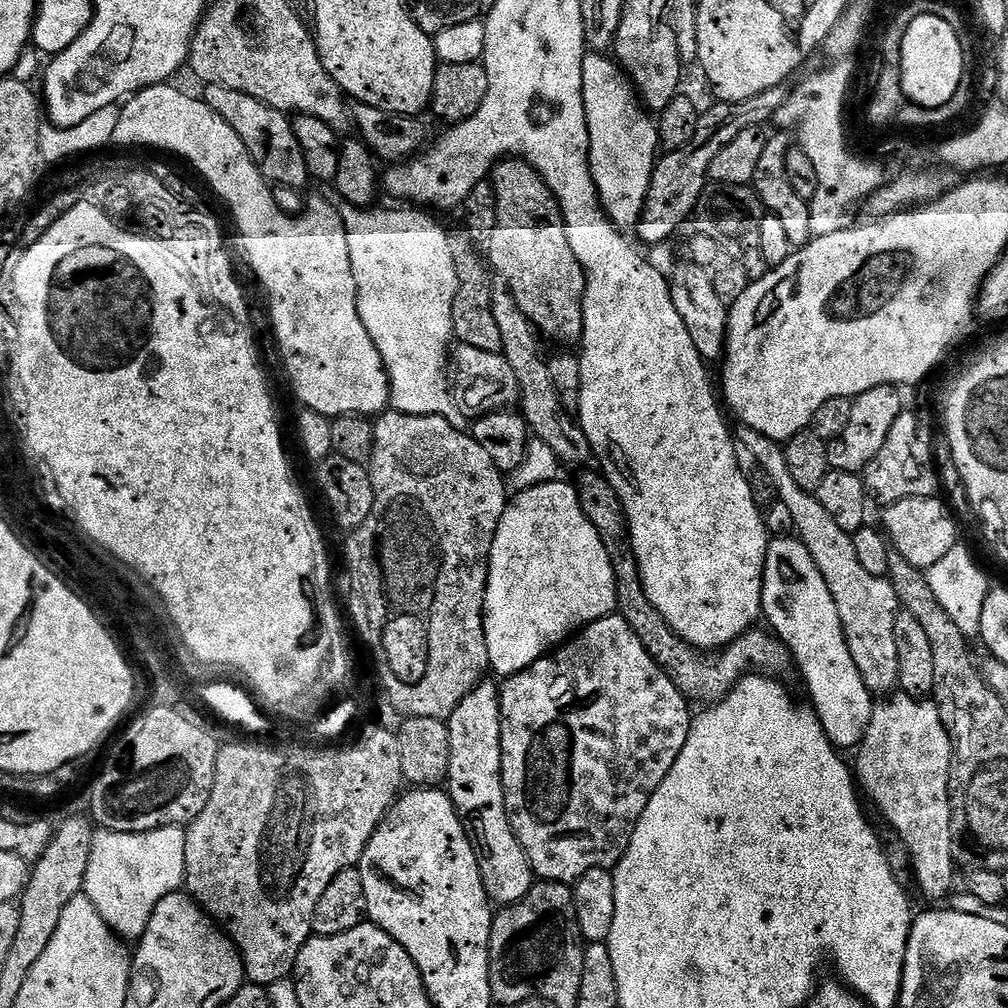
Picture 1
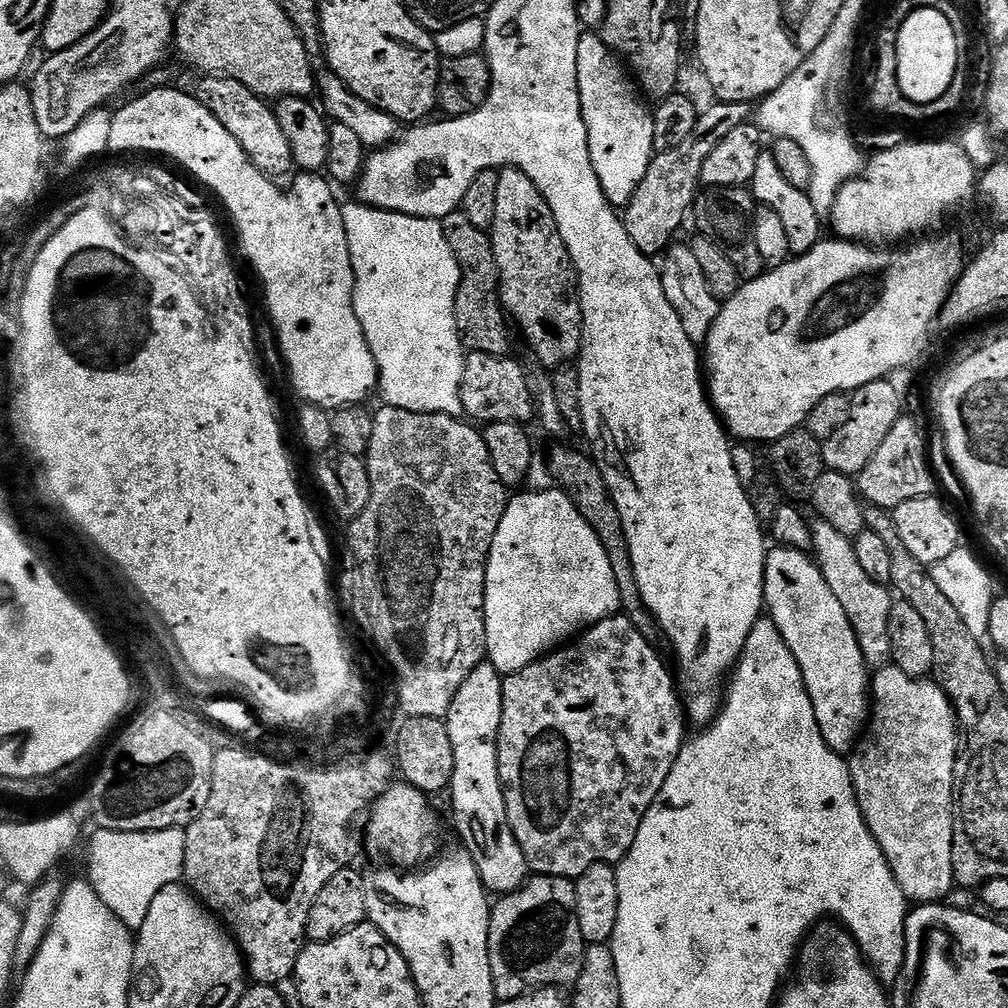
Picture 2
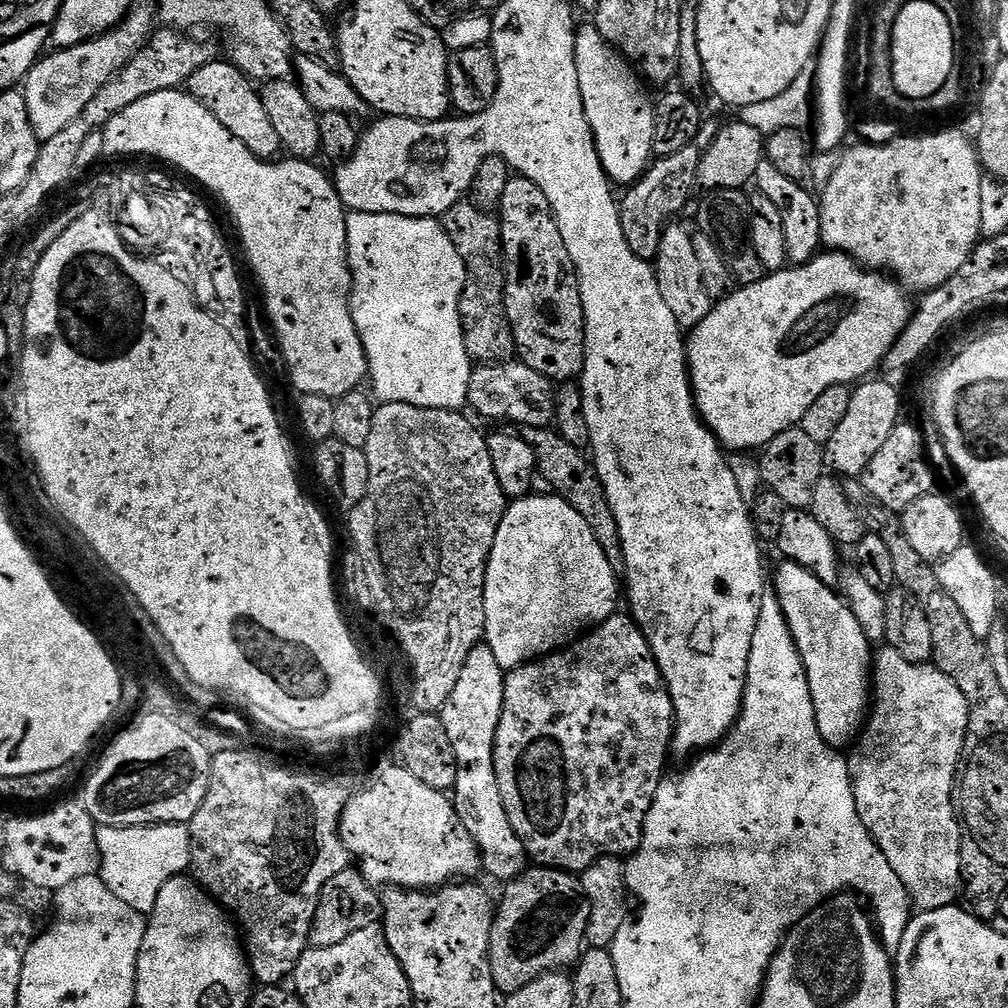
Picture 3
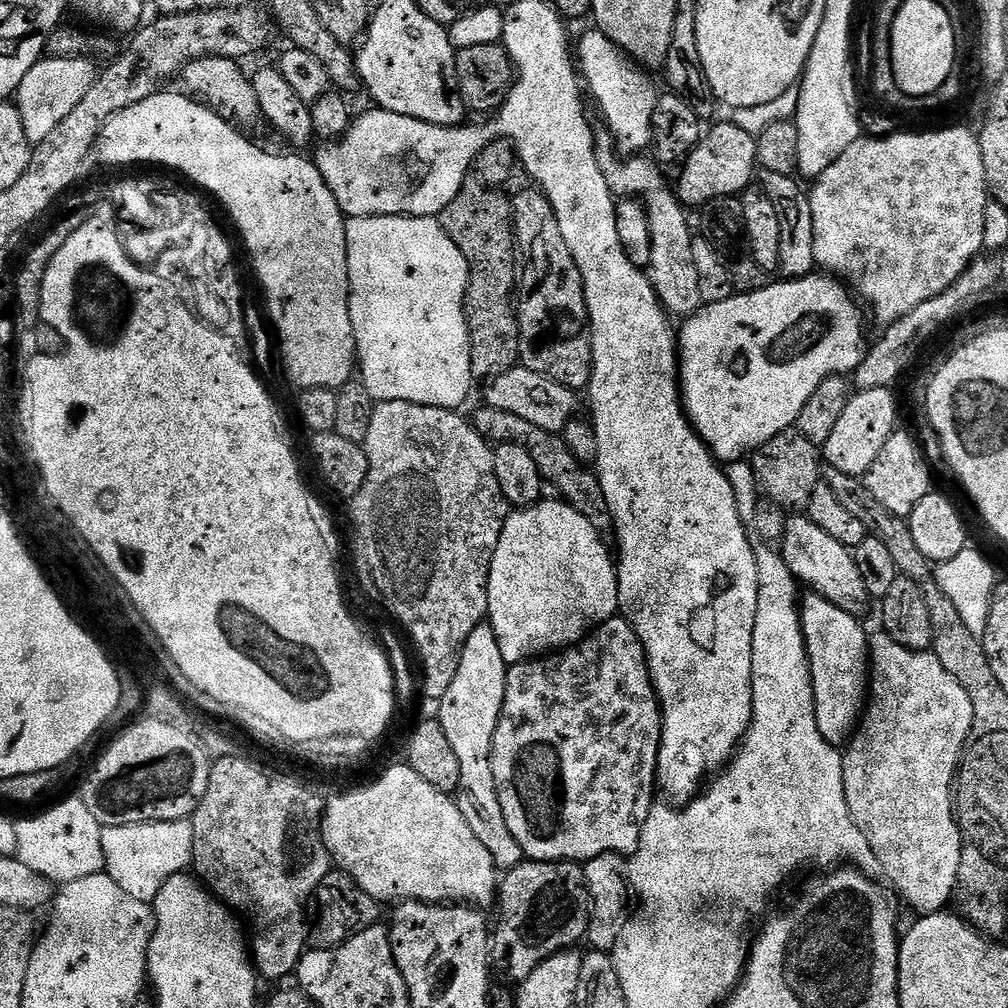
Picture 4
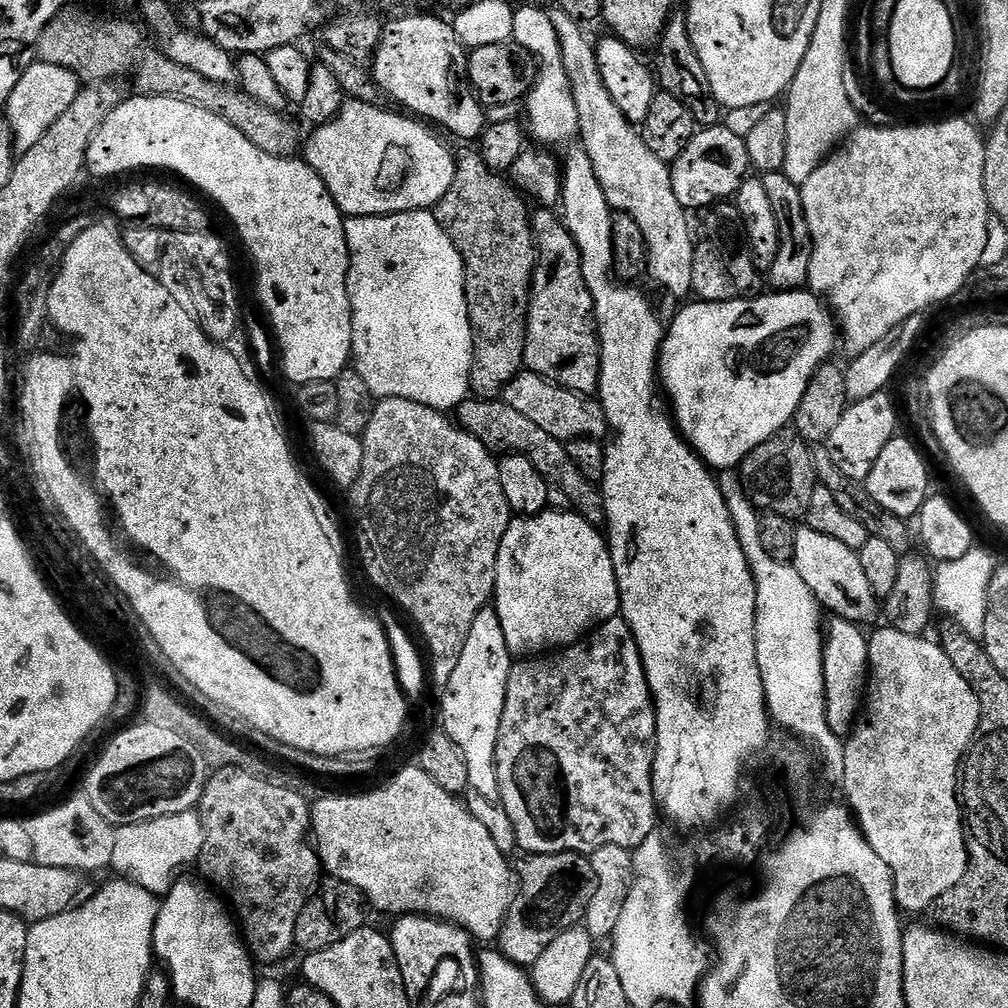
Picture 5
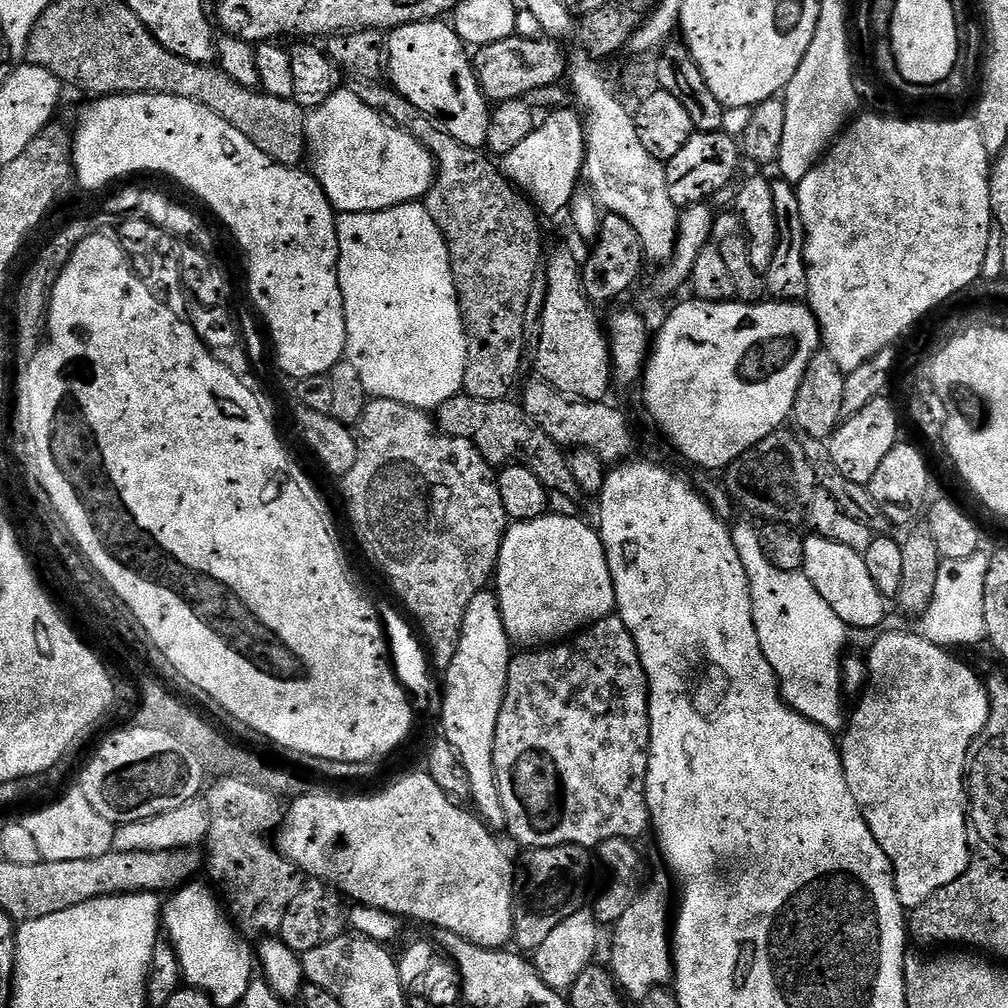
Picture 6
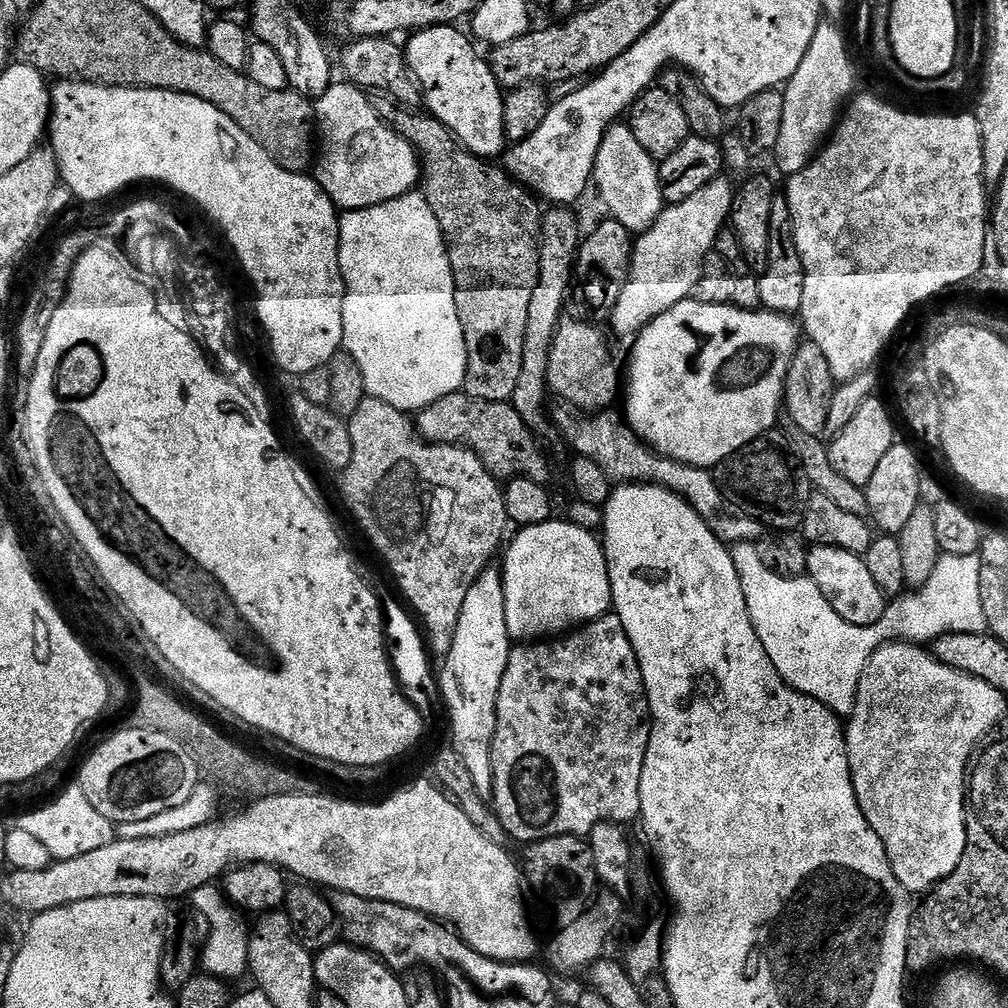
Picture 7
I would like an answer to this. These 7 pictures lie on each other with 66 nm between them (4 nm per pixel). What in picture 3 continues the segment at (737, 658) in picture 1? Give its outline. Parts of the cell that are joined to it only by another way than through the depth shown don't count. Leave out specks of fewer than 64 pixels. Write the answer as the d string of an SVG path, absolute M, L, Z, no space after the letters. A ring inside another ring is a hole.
M551 427L524 428L522 435L525 442L534 450L539 475L552 484L555 495L574 506L574 510L578 510L578 514L586 518L598 542L604 547L606 558L610 558L612 567L617 570L623 569L624 543L620 537L620 527L614 518L614 510L610 510L610 502L606 498L606 490L596 472L595 463L581 449L570 446L570 442L566 442L566 438L562 438L560 433Z

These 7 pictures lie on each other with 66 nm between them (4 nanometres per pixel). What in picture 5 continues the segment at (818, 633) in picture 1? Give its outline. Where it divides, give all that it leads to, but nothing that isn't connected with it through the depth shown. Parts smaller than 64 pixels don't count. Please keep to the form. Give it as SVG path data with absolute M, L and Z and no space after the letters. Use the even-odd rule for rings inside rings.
M829 619L824 637L824 677L826 678L826 718L830 722L830 730L841 738L847 737L856 726L856 721L863 709L868 690L868 636L865 629L848 620Z

